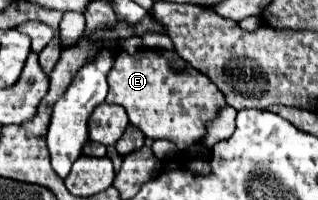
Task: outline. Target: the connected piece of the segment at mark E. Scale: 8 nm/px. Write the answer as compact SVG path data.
M138 49L136 55L118 51L116 63L108 73L108 103L118 103L126 109L130 123L136 125L150 139L170 139L178 149L186 149L206 133L206 123L218 115L218 107L226 105L224 95L212 85L200 71L186 67L184 73L176 73L170 67L176 53L164 51L162 55L154 49Z

